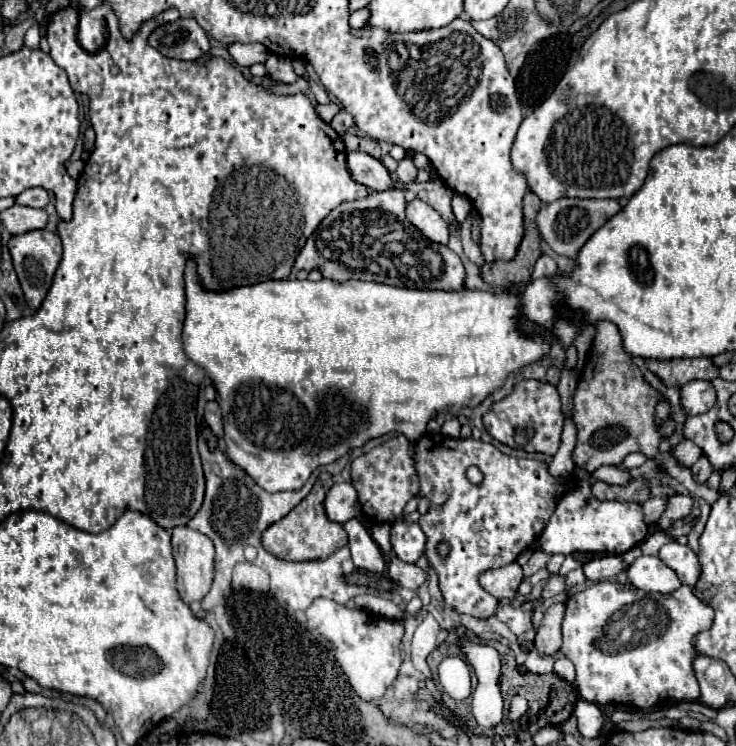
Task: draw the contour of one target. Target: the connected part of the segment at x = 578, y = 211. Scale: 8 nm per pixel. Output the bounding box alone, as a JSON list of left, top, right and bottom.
[536,199,622,259]

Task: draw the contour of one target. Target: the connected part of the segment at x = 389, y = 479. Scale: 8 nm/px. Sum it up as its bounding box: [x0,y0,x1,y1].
[350,435,420,523]

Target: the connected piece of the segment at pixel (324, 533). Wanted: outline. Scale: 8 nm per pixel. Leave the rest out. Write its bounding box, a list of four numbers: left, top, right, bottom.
[262,473,348,561]

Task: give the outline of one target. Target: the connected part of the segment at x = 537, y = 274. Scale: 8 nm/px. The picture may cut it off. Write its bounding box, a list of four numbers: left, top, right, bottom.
[532,255,558,279]

